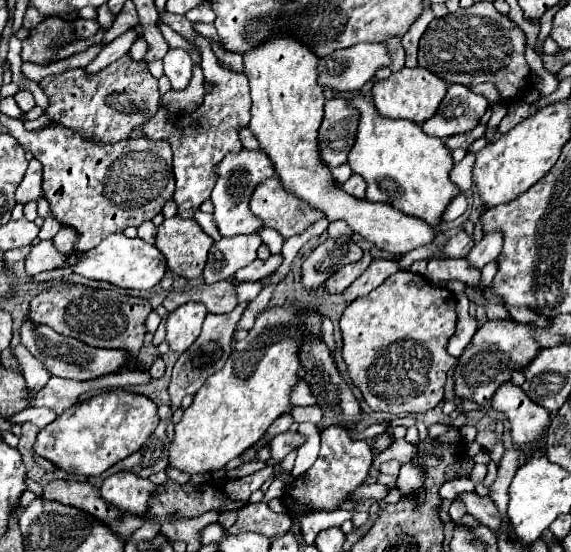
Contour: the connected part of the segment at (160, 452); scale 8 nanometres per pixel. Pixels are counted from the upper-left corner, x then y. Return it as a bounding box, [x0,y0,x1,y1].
[87,422,169,488]

